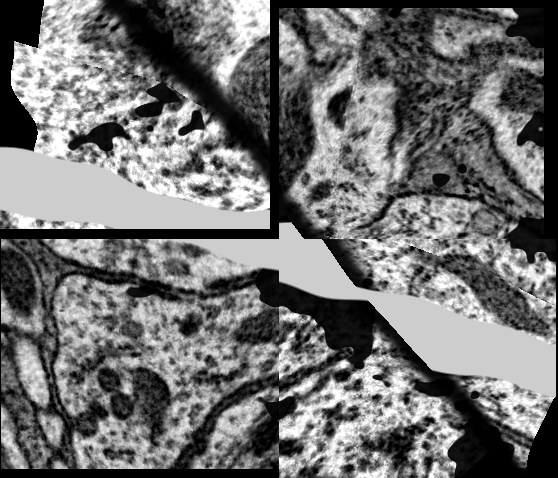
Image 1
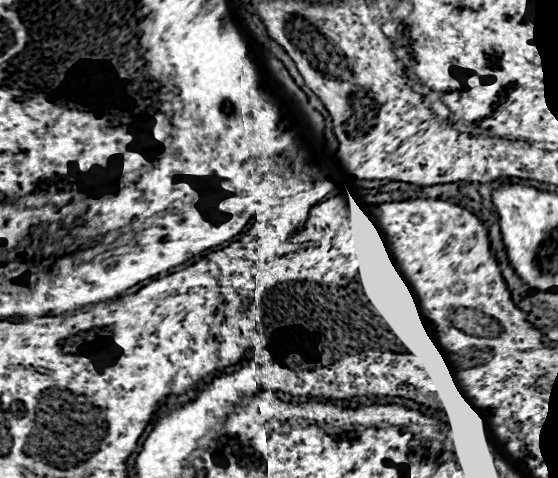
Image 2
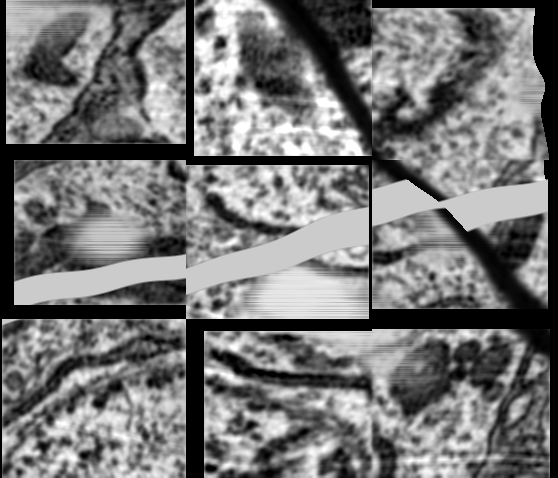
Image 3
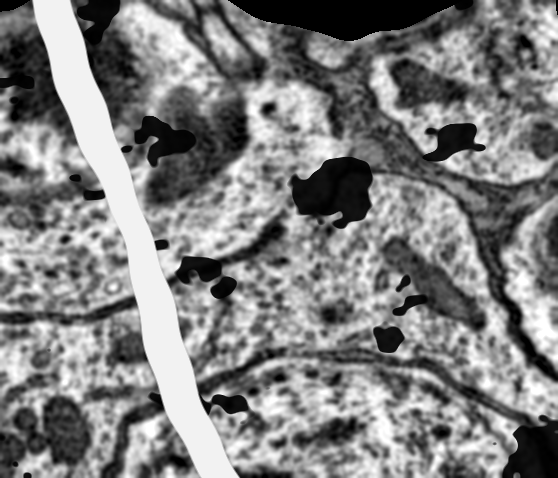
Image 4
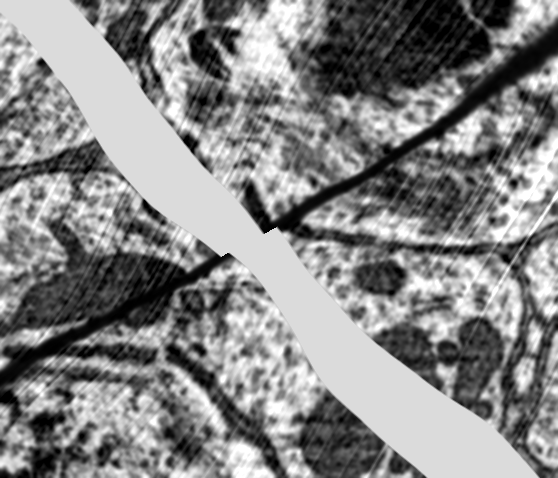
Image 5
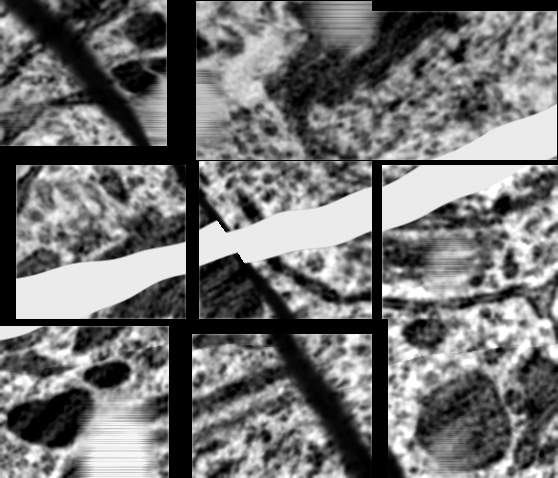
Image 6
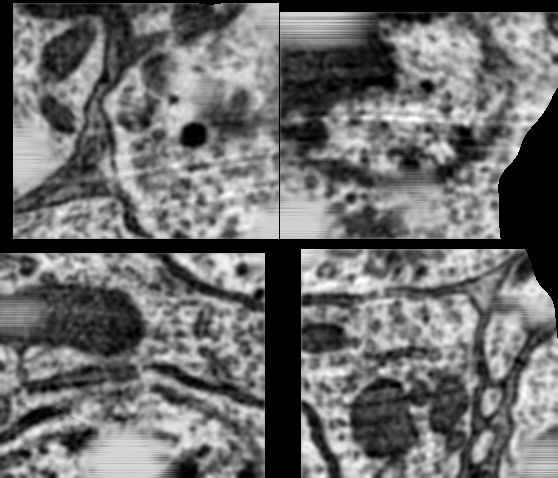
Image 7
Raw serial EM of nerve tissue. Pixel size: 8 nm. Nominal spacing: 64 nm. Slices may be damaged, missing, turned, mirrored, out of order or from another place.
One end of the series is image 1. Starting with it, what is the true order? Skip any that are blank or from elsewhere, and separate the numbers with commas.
1, 4, 3, 7, 2, 5, 6

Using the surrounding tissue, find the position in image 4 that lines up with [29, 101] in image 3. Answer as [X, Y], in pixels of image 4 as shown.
[434, 117]

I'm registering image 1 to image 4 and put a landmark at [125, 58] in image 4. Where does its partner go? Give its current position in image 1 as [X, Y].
[206, 19]

